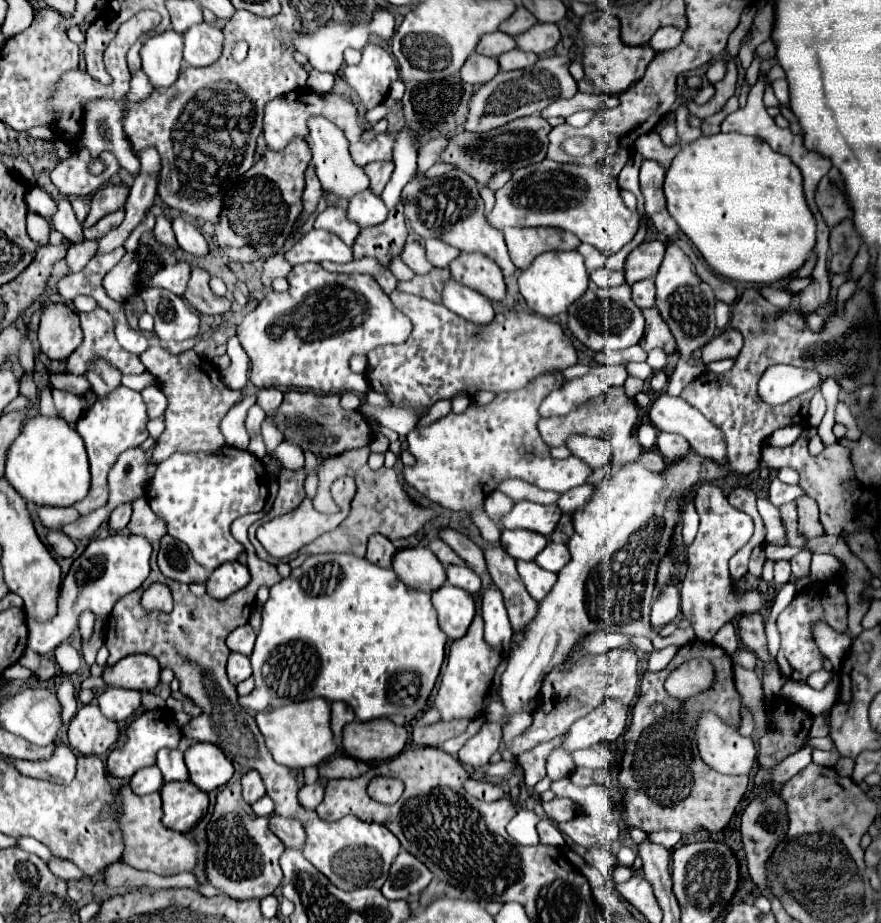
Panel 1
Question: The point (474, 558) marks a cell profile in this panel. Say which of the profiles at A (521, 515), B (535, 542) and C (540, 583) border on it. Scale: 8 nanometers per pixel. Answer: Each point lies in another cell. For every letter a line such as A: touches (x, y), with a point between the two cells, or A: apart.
A: apart
B: apart
C: apart

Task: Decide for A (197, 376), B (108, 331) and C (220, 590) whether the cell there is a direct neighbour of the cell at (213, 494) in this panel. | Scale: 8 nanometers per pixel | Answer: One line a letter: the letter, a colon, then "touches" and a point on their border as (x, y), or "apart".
A: touches (190, 452)
B: apart
C: touches (223, 563)

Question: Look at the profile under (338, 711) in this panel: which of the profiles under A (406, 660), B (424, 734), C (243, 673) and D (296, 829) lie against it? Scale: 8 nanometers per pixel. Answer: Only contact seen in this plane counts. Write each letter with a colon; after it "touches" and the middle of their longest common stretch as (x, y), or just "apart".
A: touches (348, 705)
B: apart
C: apart
D: apart

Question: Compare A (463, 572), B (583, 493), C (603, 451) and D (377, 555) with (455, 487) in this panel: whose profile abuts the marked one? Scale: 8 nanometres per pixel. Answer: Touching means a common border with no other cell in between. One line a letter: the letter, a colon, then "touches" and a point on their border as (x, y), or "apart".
A: apart
B: touches (572, 487)
C: touches (581, 460)
D: apart

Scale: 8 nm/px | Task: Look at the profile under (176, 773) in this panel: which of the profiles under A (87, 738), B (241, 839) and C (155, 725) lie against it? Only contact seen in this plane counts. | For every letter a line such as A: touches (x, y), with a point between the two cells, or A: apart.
A: apart
B: apart
C: touches (161, 749)

